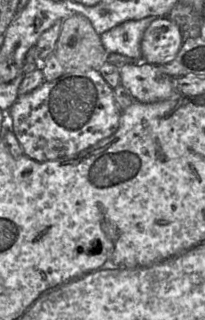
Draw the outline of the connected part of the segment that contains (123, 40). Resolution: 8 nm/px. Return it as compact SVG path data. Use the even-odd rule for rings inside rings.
M155 16L141 20L129 20L101 34L101 42L108 52L117 53L133 60L141 60L141 40Z

